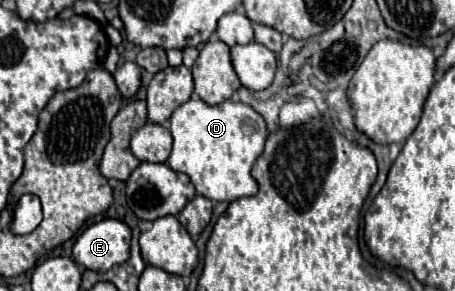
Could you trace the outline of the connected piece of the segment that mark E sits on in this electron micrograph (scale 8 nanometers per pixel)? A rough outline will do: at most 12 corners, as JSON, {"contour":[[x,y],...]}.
{"contour":[[102,219],[76,239],[72,257],[104,273],[130,257],[132,231]]}

